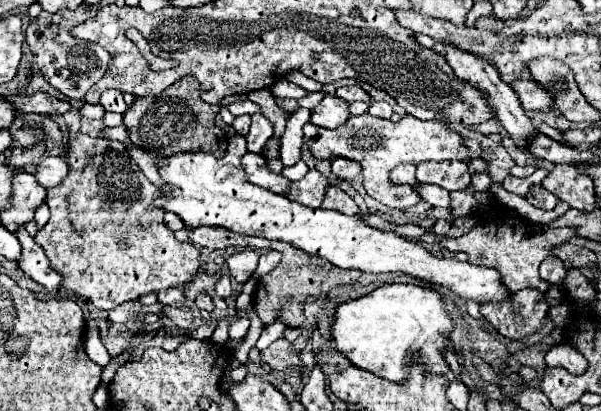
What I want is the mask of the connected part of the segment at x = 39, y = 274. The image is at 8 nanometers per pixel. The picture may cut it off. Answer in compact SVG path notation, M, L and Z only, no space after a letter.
M24 228L16 230L16 238L22 244L22 256L18 262L20 270L28 274L32 280L36 280L38 284L42 284L46 290L56 290L60 286L62 276L50 268L42 246L38 246Z

